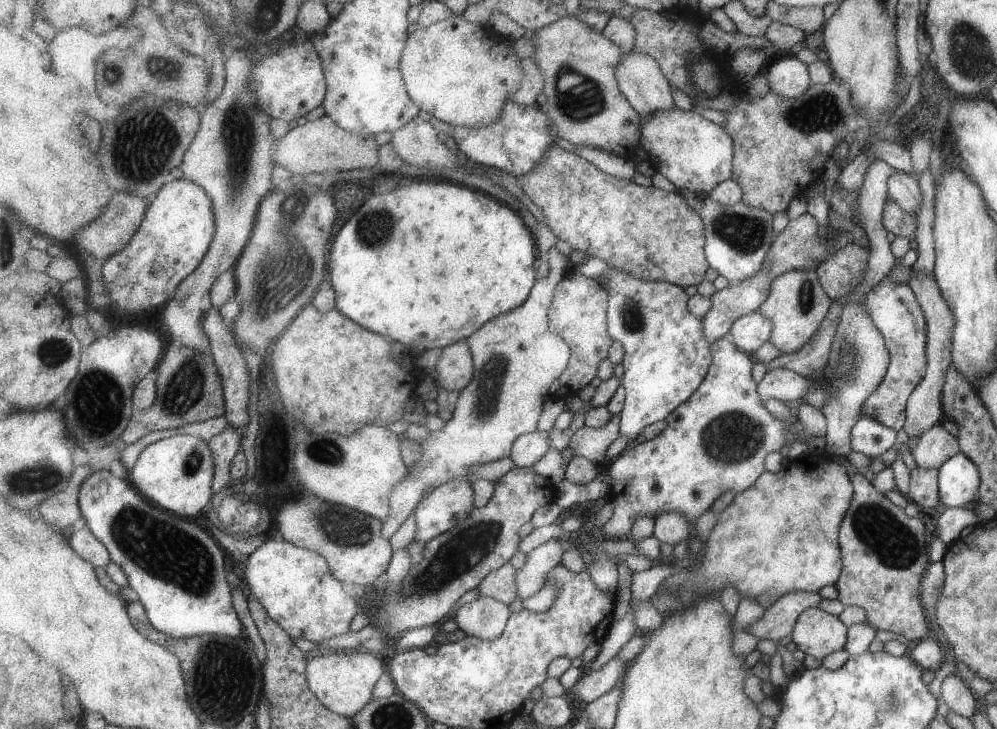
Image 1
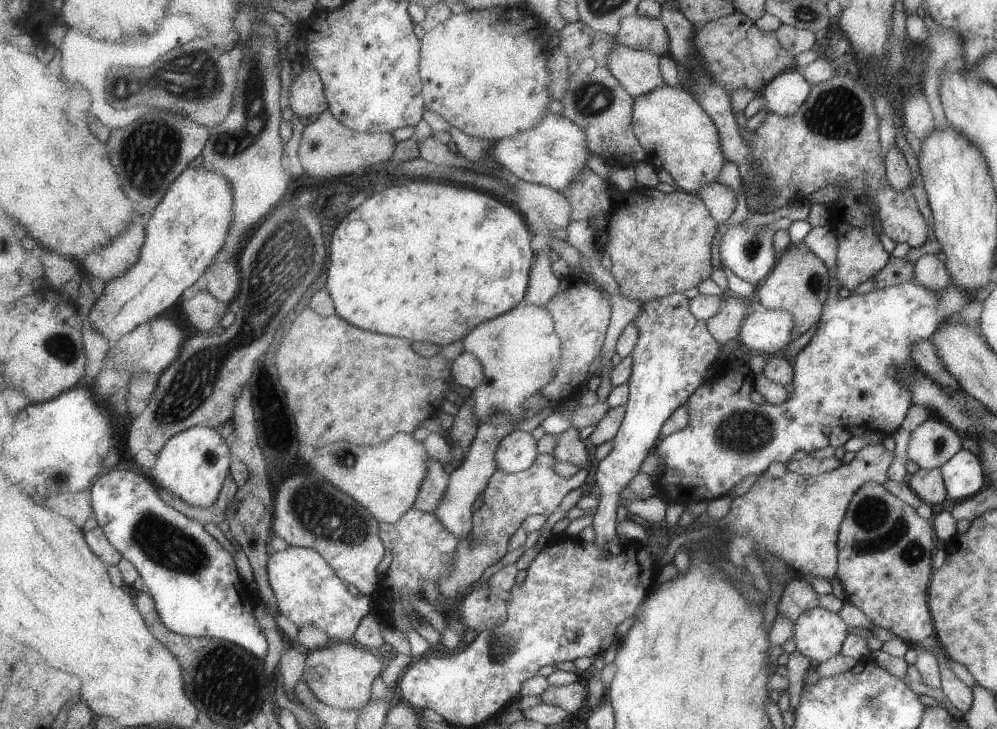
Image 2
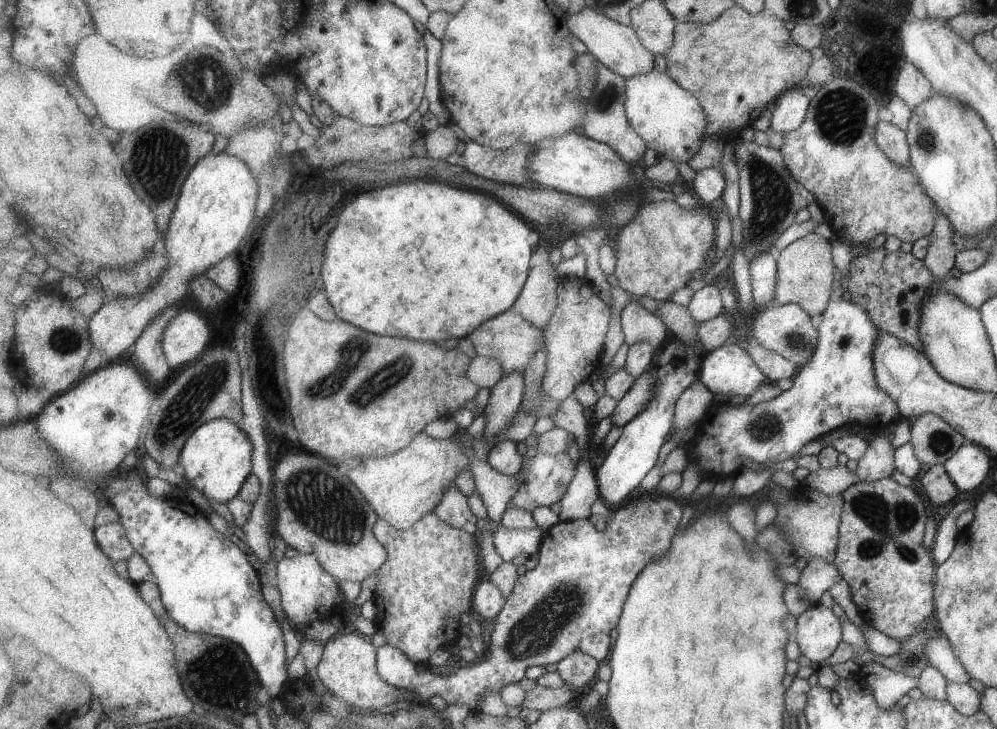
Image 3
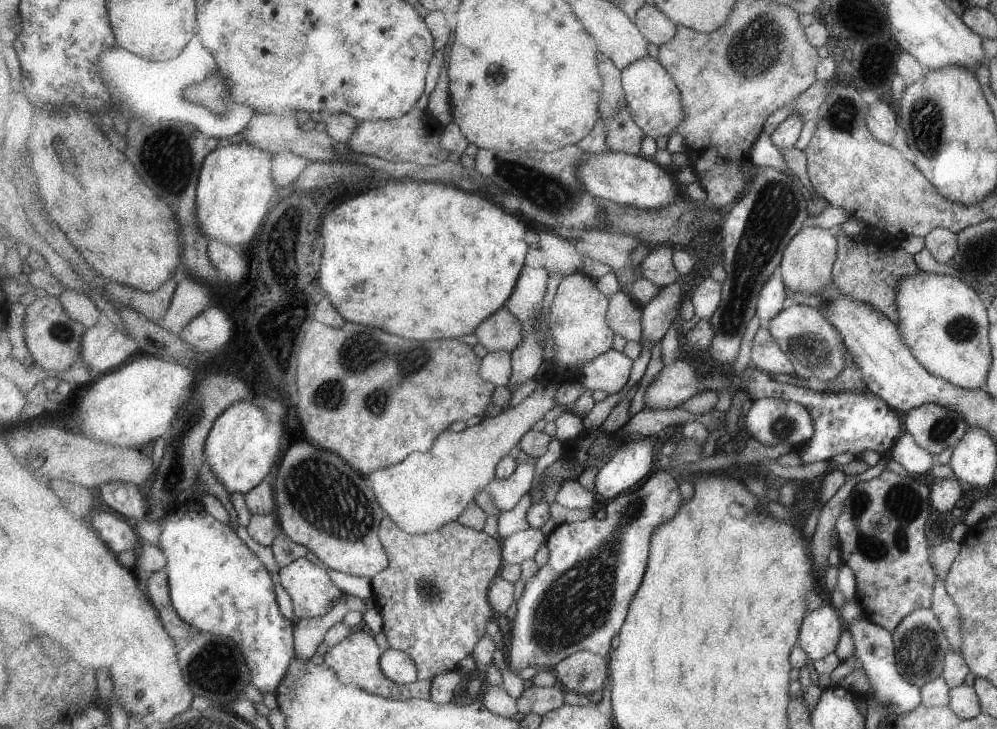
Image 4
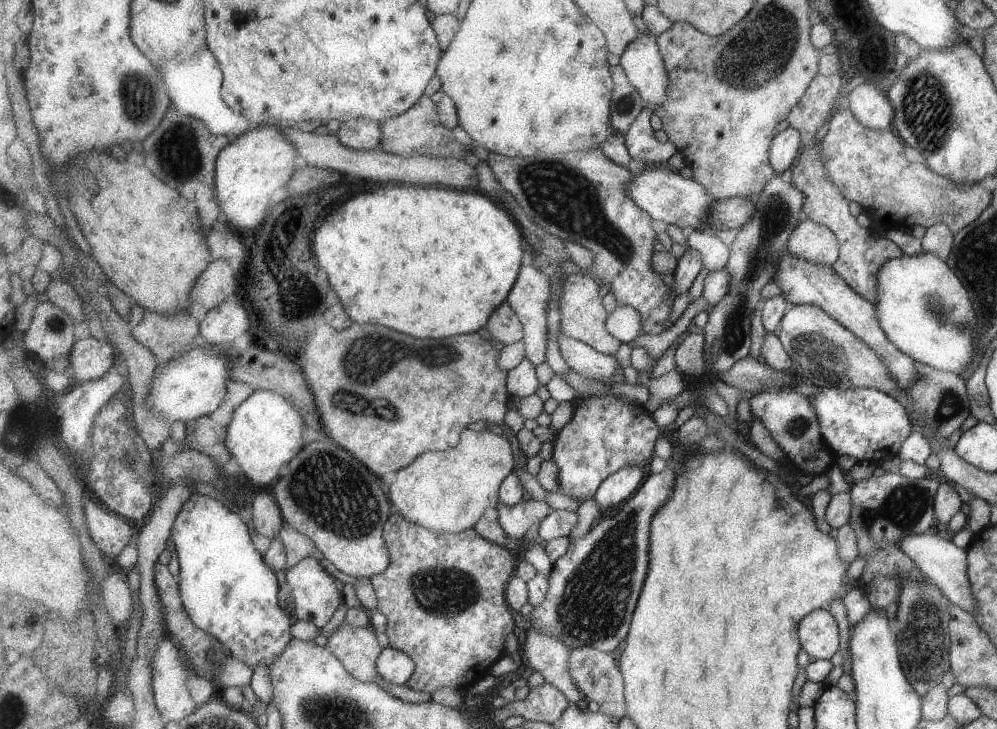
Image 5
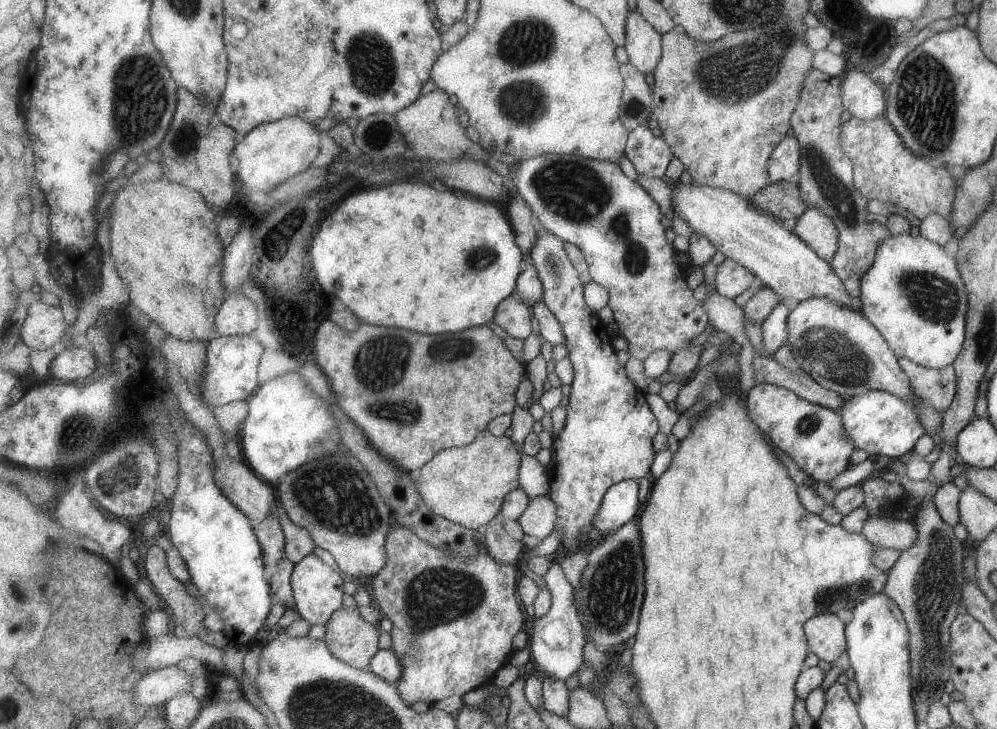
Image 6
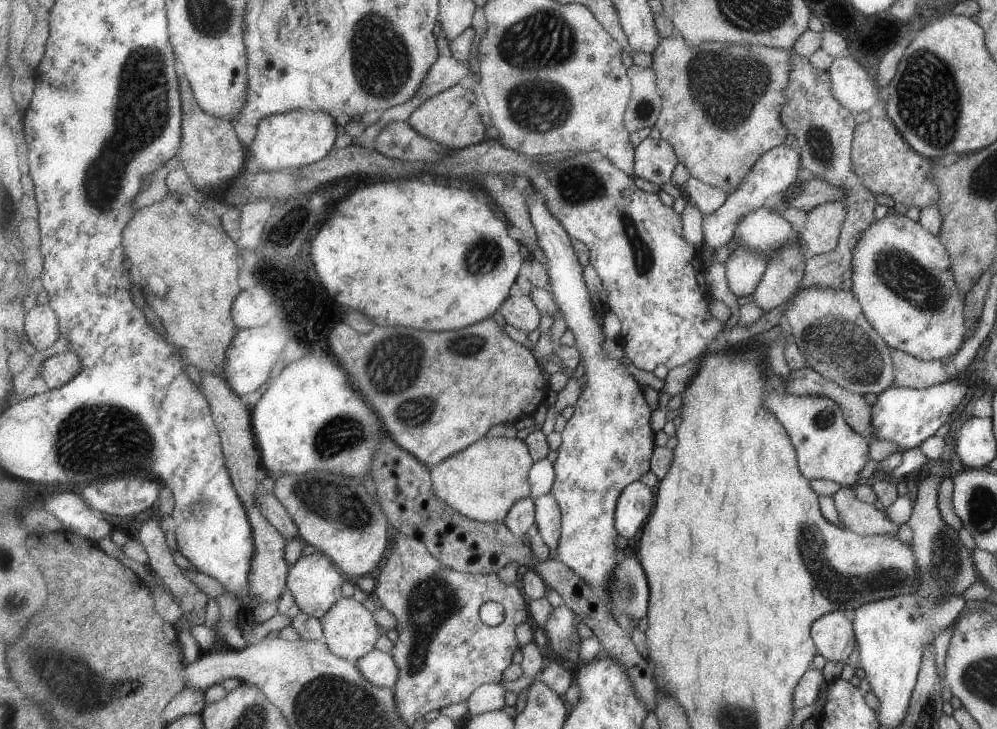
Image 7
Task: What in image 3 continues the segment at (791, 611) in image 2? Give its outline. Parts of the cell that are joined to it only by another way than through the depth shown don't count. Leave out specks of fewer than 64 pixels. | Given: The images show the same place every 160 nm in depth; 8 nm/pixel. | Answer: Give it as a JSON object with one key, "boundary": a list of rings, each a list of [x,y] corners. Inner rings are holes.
{"boundary":[[[817,557],[807,560],[796,585],[809,600],[817,604],[821,593],[839,582],[839,579],[841,576],[837,572],[837,567],[835,568],[832,562],[826,563],[821,557]]]}

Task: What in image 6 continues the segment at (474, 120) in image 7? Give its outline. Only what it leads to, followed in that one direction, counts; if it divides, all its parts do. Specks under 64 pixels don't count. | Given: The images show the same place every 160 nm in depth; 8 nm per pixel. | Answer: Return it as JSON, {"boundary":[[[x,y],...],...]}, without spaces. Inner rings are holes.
{"boundary":[[[437,88],[426,95],[420,96],[411,106],[400,110],[395,116],[399,123],[404,140],[408,142],[410,150],[403,154],[404,158],[428,158],[446,163],[449,160],[471,157],[477,161],[485,161],[491,157],[491,153],[482,146],[475,143],[468,135],[460,121],[459,109],[461,104],[453,104],[449,100],[449,93]]]}

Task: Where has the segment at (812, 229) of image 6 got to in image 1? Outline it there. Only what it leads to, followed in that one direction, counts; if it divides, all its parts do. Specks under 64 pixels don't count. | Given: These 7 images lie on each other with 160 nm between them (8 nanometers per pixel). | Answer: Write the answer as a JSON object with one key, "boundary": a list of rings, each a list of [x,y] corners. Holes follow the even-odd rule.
{"boundary":[[[793,269],[784,272],[772,282],[769,298],[760,306],[760,311],[774,322],[774,329],[769,339],[781,354],[790,353],[804,346],[819,330],[823,318],[827,315],[832,300],[821,288],[815,269]]]}

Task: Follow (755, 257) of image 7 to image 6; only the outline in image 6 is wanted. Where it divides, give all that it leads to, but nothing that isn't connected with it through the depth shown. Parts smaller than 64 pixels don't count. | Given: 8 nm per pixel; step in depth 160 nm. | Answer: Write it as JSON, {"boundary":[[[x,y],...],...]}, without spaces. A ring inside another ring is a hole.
{"boundary":[[[725,258],[719,265],[715,277],[715,288],[719,294],[734,299],[745,290],[758,284],[756,274],[746,266],[739,264],[735,259]]]}

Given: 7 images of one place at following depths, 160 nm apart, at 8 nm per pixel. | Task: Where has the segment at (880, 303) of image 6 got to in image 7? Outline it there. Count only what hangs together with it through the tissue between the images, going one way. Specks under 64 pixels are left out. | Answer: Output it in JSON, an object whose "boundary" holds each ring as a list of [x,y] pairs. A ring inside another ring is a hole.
{"boundary":[[[892,213],[875,220],[872,226],[864,230],[852,252],[852,286],[850,291],[859,301],[859,305],[863,309],[864,316],[868,320],[868,323],[884,337],[884,341],[888,344],[889,348],[897,349],[905,354],[914,356],[915,359],[924,361],[932,361],[933,359],[941,360],[957,352],[956,348],[961,344],[961,336],[964,331],[962,316],[964,298],[960,296],[959,286],[955,284],[949,252],[947,252],[943,242],[936,236],[933,236],[924,226],[921,226],[919,221],[913,222],[909,220],[906,215]]]}

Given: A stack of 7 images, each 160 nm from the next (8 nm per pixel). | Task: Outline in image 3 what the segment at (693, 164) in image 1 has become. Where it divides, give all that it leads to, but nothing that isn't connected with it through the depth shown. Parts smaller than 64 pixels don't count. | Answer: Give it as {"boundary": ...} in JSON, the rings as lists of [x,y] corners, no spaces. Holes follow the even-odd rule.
{"boundary":[[[655,69],[629,77],[626,87],[626,112],[629,120],[648,146],[660,154],[661,159],[671,159],[675,164],[687,163],[693,154],[699,152],[700,144],[707,136],[708,116],[692,92],[684,89],[666,71]]]}

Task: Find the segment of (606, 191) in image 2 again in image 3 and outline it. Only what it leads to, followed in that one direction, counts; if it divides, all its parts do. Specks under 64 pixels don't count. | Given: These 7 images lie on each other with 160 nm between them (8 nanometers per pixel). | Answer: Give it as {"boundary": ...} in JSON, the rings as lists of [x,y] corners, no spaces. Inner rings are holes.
{"boundary":[[[672,200],[648,201],[638,208],[634,218],[615,233],[618,263],[612,280],[633,297],[670,300],[675,291],[693,278],[696,270],[709,267],[707,252],[714,248],[716,232],[711,216],[703,209],[695,206],[693,210],[685,210]]]}

